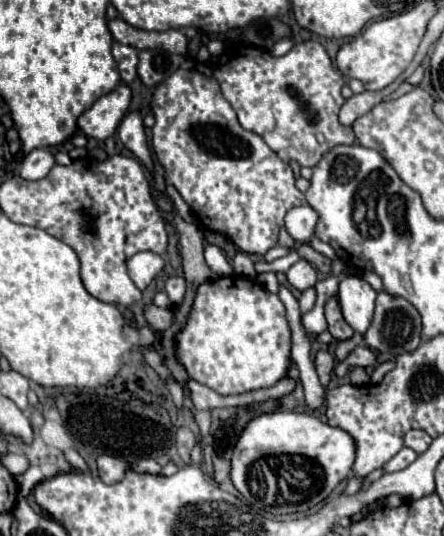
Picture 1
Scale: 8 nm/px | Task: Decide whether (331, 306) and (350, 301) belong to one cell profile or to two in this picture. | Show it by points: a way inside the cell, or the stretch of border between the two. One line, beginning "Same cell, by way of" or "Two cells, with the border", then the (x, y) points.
Two cells, with the border (338, 298), (341, 312), (347, 324), (355, 330), (357, 336)

